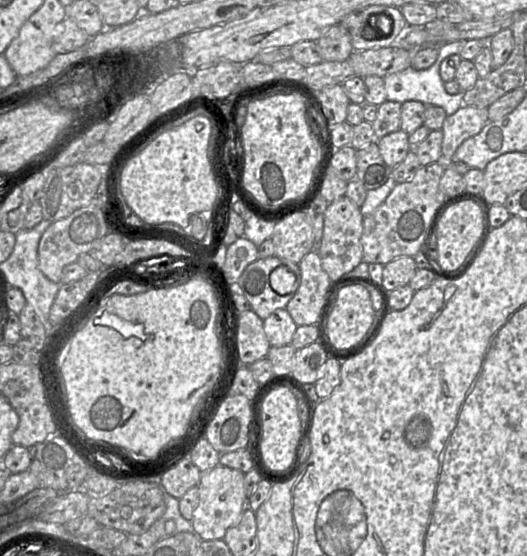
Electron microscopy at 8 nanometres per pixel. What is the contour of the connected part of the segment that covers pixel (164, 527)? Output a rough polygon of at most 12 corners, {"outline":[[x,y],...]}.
{"outline":[[163,489],[164,514],[149,528],[157,539],[194,532],[179,499]]}

